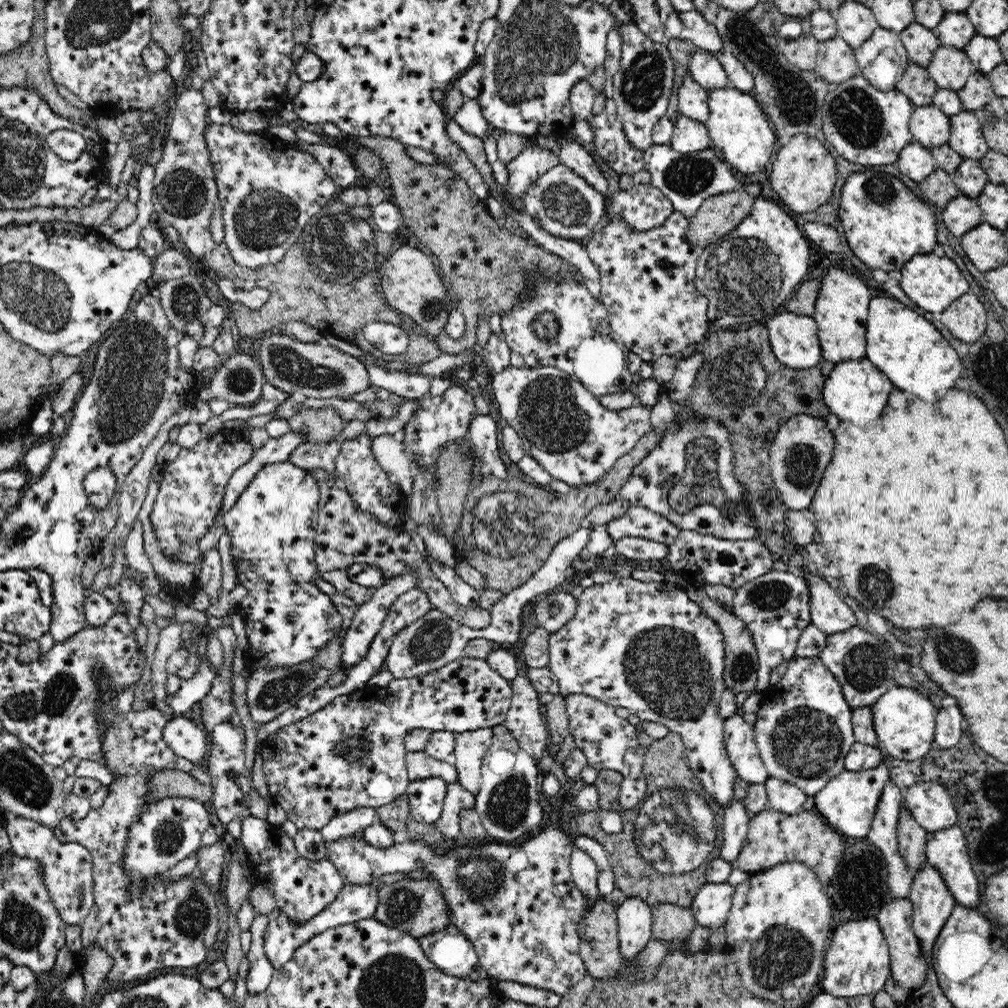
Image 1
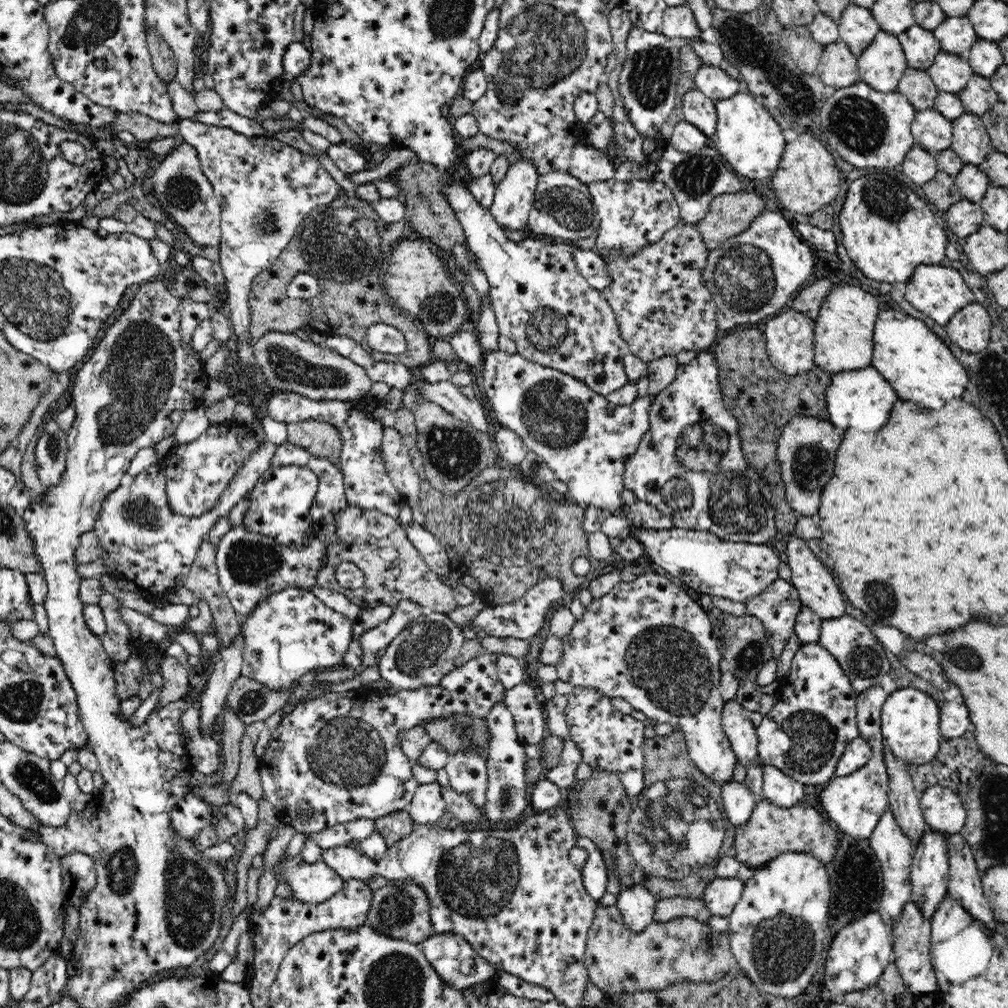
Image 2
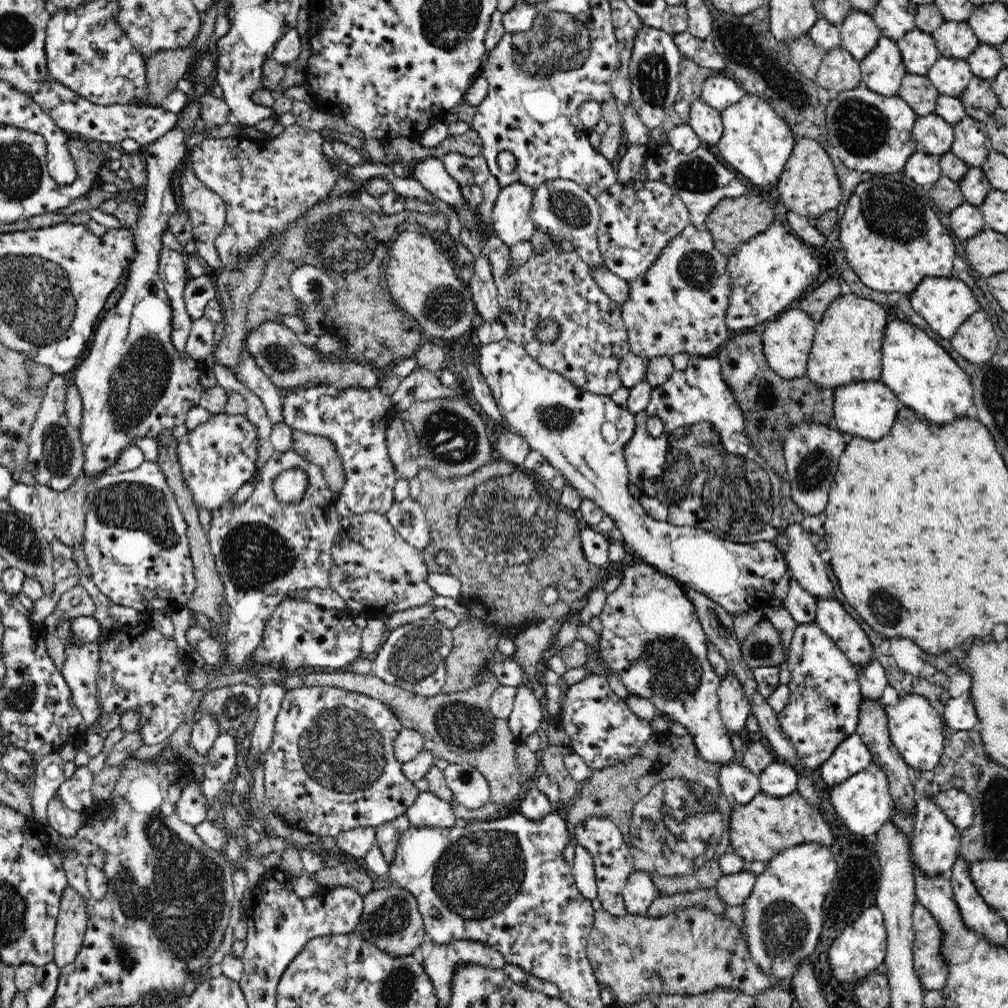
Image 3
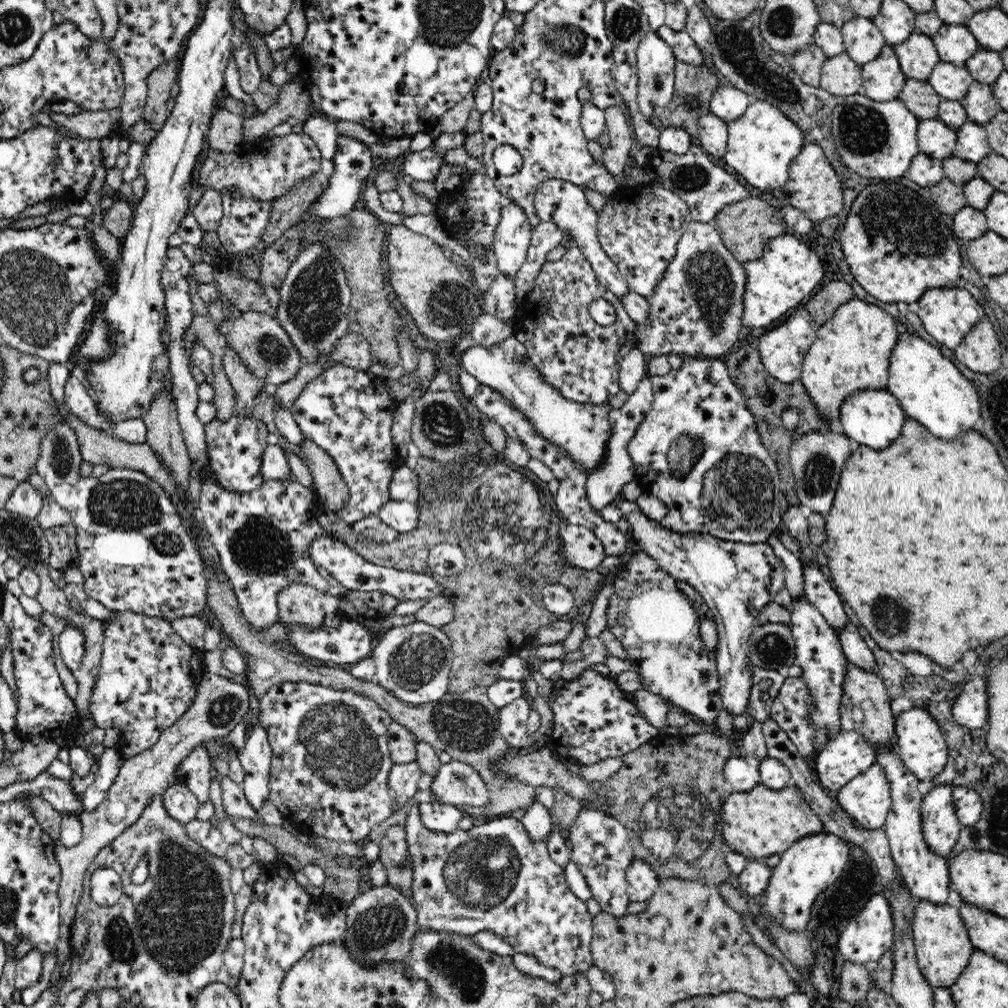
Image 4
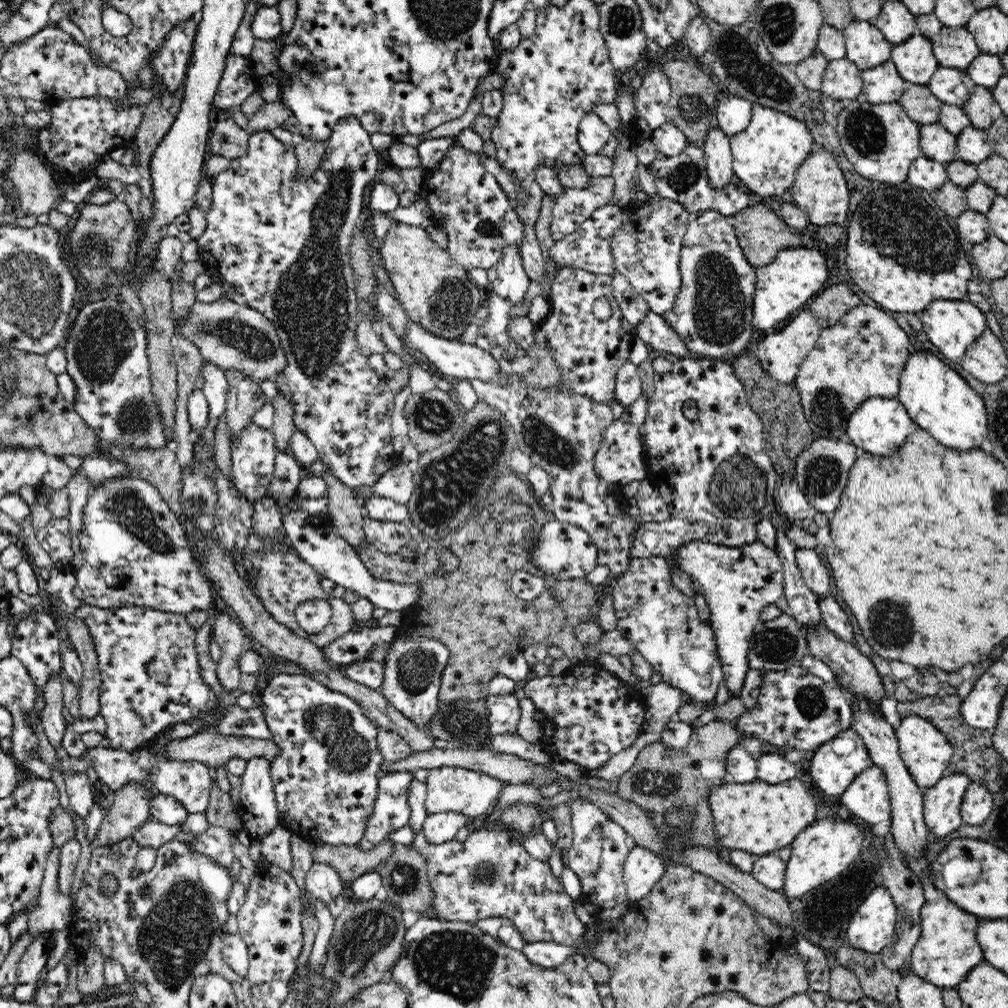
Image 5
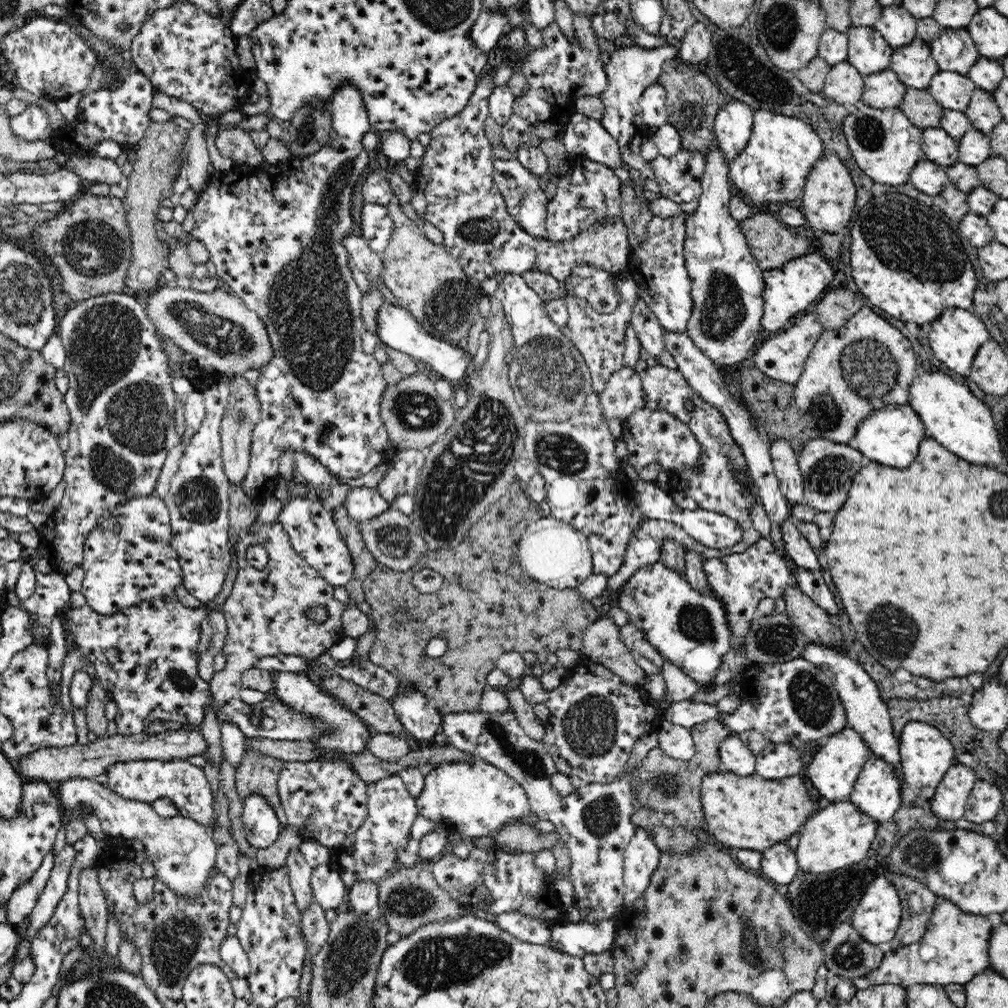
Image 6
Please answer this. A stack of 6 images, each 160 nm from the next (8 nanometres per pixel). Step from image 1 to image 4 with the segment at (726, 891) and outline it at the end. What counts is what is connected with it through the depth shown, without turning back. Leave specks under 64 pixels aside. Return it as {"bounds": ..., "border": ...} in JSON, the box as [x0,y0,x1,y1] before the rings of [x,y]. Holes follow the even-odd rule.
{"bounds":[733,860,773,898],"border":[[[750,860],[746,868],[737,876],[733,876],[733,882],[749,898],[759,897],[769,887],[773,868],[765,860]]]}

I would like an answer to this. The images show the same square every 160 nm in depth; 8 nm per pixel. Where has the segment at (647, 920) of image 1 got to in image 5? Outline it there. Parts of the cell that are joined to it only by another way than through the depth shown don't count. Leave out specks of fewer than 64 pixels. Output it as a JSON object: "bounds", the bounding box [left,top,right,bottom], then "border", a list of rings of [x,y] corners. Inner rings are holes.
{"bounds":[623,846,665,901],"border":[[[636,846],[628,853],[623,866],[623,877],[627,898],[631,901],[644,898],[653,889],[654,884],[665,873],[664,858],[654,852]]]}

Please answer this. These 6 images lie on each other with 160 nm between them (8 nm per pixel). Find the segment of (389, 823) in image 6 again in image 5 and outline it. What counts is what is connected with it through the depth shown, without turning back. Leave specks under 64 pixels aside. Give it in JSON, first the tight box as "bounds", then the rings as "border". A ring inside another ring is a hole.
{"bounds":[356,771,414,850],"border":[[[398,771],[386,773],[378,779],[372,814],[366,822],[363,838],[356,844],[359,850],[372,850],[378,844],[390,841],[389,836],[394,830],[409,824],[409,787],[414,778],[411,772]]]}

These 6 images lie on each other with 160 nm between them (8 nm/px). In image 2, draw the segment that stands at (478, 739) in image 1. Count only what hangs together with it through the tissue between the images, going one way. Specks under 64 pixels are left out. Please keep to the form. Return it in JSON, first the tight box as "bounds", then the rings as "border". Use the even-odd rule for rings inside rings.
{"bounds":[444,751,487,807],"border":[[[460,751],[449,755],[444,766],[449,776],[449,786],[462,796],[468,796],[477,807],[484,807],[487,801],[487,764],[474,751]]]}

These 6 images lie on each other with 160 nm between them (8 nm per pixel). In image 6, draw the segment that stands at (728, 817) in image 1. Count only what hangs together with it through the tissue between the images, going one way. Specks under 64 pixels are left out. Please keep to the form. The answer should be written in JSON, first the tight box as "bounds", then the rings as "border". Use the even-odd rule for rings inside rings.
{"bounds":[718,733,755,776],"border":[[[735,733],[726,736],[718,744],[718,752],[723,770],[738,776],[750,776],[755,773],[755,756]]]}

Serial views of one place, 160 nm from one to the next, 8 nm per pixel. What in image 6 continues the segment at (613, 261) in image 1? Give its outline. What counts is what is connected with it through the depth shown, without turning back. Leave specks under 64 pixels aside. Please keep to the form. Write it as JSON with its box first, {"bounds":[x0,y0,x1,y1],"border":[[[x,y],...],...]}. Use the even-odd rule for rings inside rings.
{"bounds":[683,149,765,366],"border":[[[718,149],[714,150],[714,152],[708,152],[705,156],[705,160],[706,168],[701,182],[703,190],[699,198],[699,205],[693,213],[687,213],[685,218],[686,233],[683,253],[685,254],[685,267],[691,278],[691,295],[693,296],[693,313],[687,324],[687,334],[693,340],[693,343],[717,366],[738,366],[744,358],[746,358],[747,354],[750,354],[752,350],[755,350],[754,344],[756,344],[756,338],[760,336],[760,330],[763,329],[761,320],[765,311],[763,307],[763,292],[765,289],[764,275],[763,270],[760,268],[758,261],[754,258],[754,255],[748,246],[745,235],[739,226],[739,222],[732,217],[731,210],[729,209],[729,202],[732,198],[732,184],[730,183],[730,175],[728,174],[730,162]]]}

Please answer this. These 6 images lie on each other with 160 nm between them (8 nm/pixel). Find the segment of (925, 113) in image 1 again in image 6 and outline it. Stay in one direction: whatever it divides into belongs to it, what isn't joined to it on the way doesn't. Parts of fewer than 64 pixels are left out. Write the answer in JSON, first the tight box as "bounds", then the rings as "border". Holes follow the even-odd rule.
{"bounds":[921,127,959,167],"border":[[[942,127],[923,129],[921,150],[925,159],[943,167],[959,161],[957,141]]]}

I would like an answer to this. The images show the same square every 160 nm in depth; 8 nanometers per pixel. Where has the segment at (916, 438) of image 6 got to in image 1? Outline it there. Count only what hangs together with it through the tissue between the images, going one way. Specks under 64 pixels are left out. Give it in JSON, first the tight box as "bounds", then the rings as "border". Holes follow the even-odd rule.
{"bounds":[823,357,894,426],"border":[[[867,357],[835,364],[823,386],[823,396],[830,412],[840,421],[850,421],[858,426],[876,422],[882,416],[890,391],[894,389],[890,379],[874,366]]]}

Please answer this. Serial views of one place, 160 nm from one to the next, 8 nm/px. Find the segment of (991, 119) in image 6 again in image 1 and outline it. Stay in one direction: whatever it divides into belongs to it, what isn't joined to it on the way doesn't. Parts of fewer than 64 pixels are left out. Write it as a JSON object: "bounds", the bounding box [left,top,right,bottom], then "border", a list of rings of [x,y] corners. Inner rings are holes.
{"bounds":[957,72,996,112],"border":[[[972,72],[966,85],[958,90],[957,96],[960,98],[965,111],[976,112],[996,97],[992,89],[990,80],[980,72]]]}

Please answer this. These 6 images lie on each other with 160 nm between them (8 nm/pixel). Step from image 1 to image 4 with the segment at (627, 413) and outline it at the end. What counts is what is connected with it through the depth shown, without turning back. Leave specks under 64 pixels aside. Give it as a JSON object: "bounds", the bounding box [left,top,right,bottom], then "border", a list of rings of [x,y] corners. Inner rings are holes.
{"bounds":[456,334,785,715],"border":[[[513,334],[502,345],[485,347],[473,344],[456,355],[461,361],[461,370],[474,376],[479,383],[497,390],[530,419],[540,436],[561,446],[577,466],[583,466],[588,473],[592,472],[604,458],[610,436],[608,432],[620,426],[619,422],[613,424],[610,420],[610,405],[581,404],[562,397],[558,389],[542,381],[533,366],[521,362],[526,352],[526,347]],[[616,498],[621,516],[630,522],[631,542],[638,542],[641,550],[654,558],[659,566],[674,579],[686,581],[703,599],[710,610],[718,632],[715,648],[717,671],[720,675],[719,692],[723,708],[731,715],[746,714],[752,686],[747,657],[752,630],[758,625],[759,613],[785,589],[784,566],[772,547],[765,542],[744,544],[716,538],[709,534],[674,533],[662,527],[660,521],[648,519],[638,504]]]}

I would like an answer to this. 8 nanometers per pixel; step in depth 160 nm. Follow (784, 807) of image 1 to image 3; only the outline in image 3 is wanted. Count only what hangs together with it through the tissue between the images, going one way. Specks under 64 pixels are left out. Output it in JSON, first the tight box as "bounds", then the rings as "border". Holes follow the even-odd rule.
{"bounds":[760,760,798,798],"border":[[[776,760],[760,772],[761,791],[772,797],[782,798],[796,792],[798,774],[792,766]]]}

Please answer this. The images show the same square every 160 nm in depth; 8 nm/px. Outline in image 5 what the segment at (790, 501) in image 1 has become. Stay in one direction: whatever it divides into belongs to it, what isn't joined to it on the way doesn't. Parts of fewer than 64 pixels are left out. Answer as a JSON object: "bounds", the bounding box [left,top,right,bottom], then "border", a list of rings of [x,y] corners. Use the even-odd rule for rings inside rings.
{"bounds":[794,437,856,518],"border":[[[818,437],[810,446],[804,447],[796,461],[794,477],[812,509],[832,518],[847,485],[850,467],[856,459],[856,447],[851,442],[844,442],[841,439]]]}

